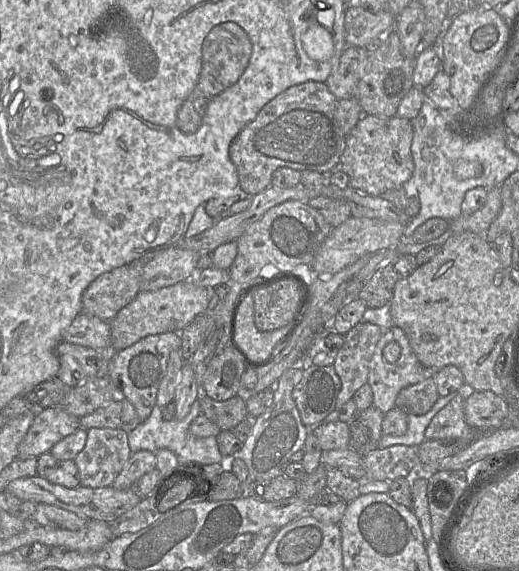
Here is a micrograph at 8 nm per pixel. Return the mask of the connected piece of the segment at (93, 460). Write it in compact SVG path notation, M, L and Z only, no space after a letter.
M90 428L86 444L74 459L80 485L111 487L131 456L128 435L123 429Z

